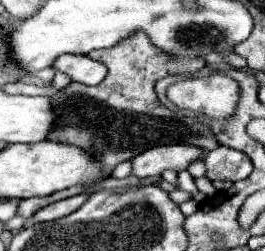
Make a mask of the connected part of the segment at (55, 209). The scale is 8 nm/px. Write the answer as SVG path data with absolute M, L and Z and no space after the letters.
M78 194L78 196L72 196L72 198L66 198L66 200L60 200L60 202L54 202L42 210L38 210L34 216L32 216L32 222L52 222L52 220L58 220L62 216L68 216L72 214L74 210L78 210L84 202L88 200L88 194Z

